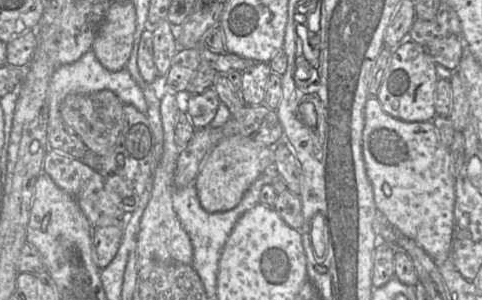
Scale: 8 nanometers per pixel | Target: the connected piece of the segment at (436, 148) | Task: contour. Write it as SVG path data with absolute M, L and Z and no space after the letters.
M370 96L364 108L362 152L374 202L382 219L401 235L414 240L435 261L451 258L456 178L451 173L450 150L443 146L432 121L405 122L383 110L377 97Z

